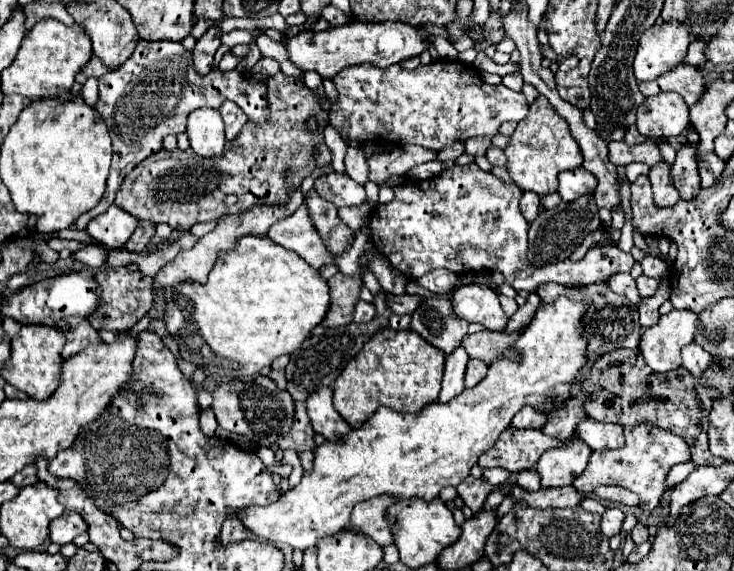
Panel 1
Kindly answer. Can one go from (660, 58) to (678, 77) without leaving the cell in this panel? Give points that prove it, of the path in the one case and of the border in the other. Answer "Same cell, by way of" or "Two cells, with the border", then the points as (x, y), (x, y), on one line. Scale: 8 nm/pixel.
Two cells, with the border (639, 82), (654, 81), (654, 79), (661, 77), (664, 73), (670, 72), (670, 69), (673, 69), (676, 65), (684, 62)

